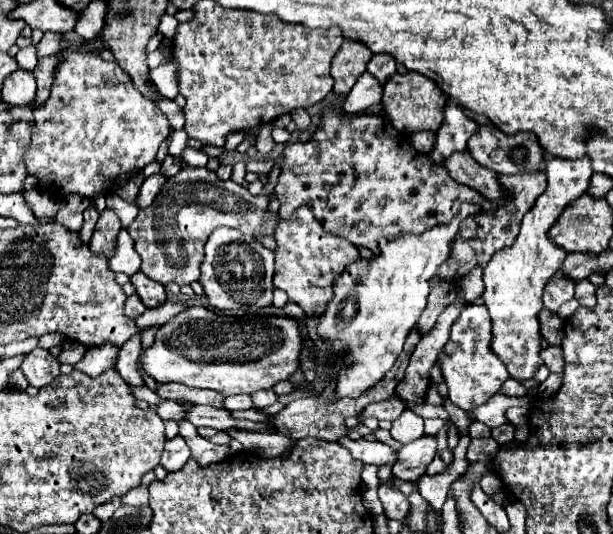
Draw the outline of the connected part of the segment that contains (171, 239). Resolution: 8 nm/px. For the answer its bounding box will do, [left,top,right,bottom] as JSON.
[128,166,278,284]

